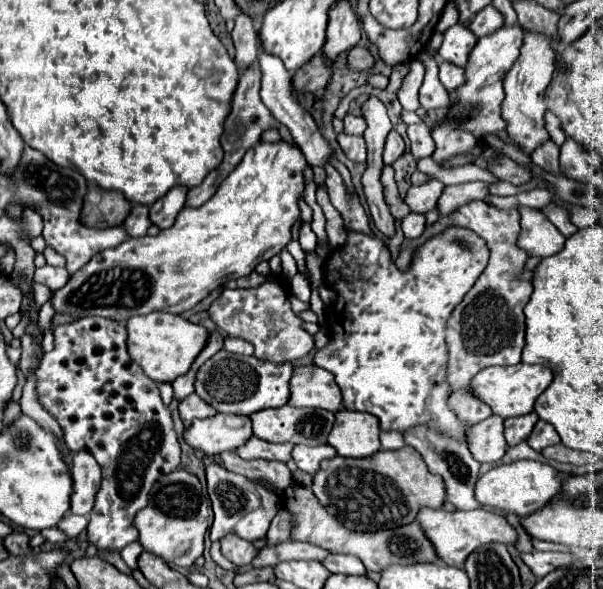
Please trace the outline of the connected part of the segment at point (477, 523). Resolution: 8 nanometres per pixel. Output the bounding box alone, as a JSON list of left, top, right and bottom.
[417,509,517,567]

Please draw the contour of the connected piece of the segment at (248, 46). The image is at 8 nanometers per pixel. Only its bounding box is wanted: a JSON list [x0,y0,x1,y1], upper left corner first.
[231,15,257,73]

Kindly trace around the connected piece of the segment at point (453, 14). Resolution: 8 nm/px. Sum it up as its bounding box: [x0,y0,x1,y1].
[437,1,459,31]

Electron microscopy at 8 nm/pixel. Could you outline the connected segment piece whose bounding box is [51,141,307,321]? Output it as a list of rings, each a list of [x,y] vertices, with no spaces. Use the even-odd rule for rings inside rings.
[[[261,141],[247,151],[243,161],[227,175],[219,185],[215,195],[201,207],[185,207],[173,227],[159,231],[155,237],[133,237],[117,245],[115,249],[105,249],[97,253],[83,269],[75,271],[67,285],[53,291],[51,303],[55,313],[69,317],[107,317],[115,321],[127,321],[131,315],[147,315],[153,311],[181,315],[193,309],[215,289],[221,289],[229,279],[239,279],[249,275],[261,261],[271,259],[291,239],[291,225],[299,221],[297,199],[303,195],[303,169],[307,161],[301,149],[291,147],[285,141],[265,143]]]

